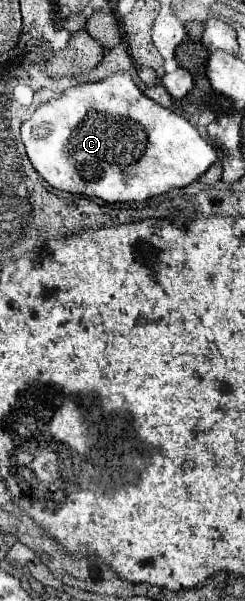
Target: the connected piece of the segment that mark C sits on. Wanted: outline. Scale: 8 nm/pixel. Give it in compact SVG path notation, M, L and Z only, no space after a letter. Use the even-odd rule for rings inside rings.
M114 74L114 76L110 76L106 80L100 80L100 82L86 82L86 84L80 84L80 86L68 88L60 98L54 98L50 102L38 106L34 116L22 124L22 142L26 146L26 152L28 152L28 158L30 158L32 166L36 168L36 172L52 188L58 188L58 190L64 190L64 192L72 192L72 194L90 196L90 198L100 198L104 202L144 202L148 198L152 198L152 196L166 194L166 192L170 192L174 188L184 188L184 186L192 184L194 180L198 180L216 160L216 150L198 134L198 130L186 118L182 118L182 116L174 114L172 110L162 108L154 100L146 98L138 90L138 86L132 82L130 74Z

